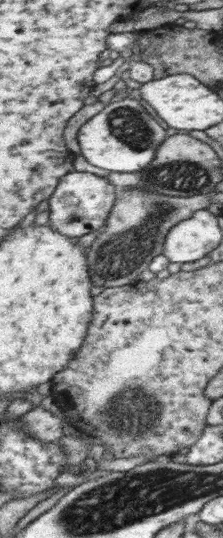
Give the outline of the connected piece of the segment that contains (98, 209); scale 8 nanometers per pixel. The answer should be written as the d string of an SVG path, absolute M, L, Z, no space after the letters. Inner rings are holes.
M74 171L60 180L56 191L49 199L49 223L59 233L67 237L82 238L90 233L104 229L112 208L116 204L120 188L116 187L107 177L92 173Z

